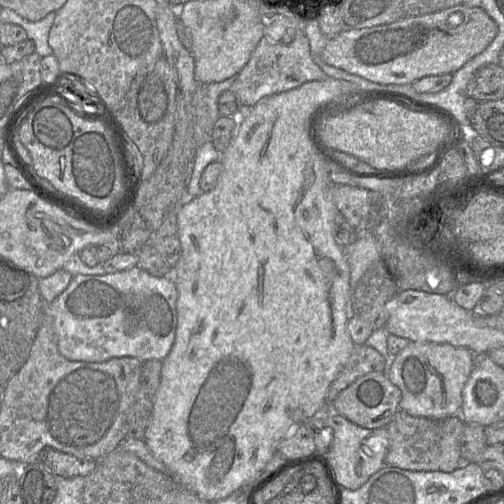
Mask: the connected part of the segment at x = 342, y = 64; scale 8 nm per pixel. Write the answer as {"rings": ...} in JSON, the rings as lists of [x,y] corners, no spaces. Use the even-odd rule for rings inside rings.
{"rings":[[[460,4],[390,24],[342,31],[327,41],[321,60],[375,83],[412,84],[426,76],[453,74],[483,52],[497,31],[485,10]]]}

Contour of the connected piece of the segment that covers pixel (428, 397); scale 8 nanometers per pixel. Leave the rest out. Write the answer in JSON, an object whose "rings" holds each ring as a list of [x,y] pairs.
{"rings":[[[410,342],[391,357],[386,375],[402,393],[399,410],[415,417],[444,420],[457,415],[462,406],[462,391],[474,364],[474,353],[464,347],[431,342]]]}

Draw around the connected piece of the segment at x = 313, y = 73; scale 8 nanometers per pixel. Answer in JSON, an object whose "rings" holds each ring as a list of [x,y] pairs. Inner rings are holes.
{"rings":[[[300,31],[288,44],[274,43],[263,36],[248,63],[236,75],[230,90],[237,97],[241,107],[249,109],[264,97],[297,88],[306,82],[326,78],[328,76],[314,60],[308,38]]]}

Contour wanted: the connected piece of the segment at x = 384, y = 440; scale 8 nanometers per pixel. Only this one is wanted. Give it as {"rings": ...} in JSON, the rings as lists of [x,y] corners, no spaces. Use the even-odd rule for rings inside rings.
{"rings":[[[340,414],[325,420],[332,434],[332,443],[328,453],[336,479],[343,488],[356,490],[373,474],[385,465],[385,456],[389,447],[389,435],[386,427],[368,429],[361,427]]]}

